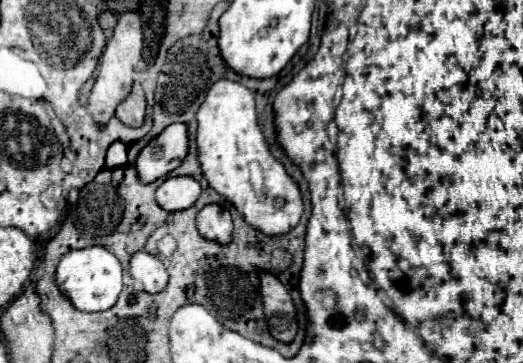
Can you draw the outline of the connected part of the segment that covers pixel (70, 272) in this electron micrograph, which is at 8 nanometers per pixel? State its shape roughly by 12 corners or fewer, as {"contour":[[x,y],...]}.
{"contour":[[102,246],[64,254],[58,290],[82,312],[116,304],[122,266]]}

